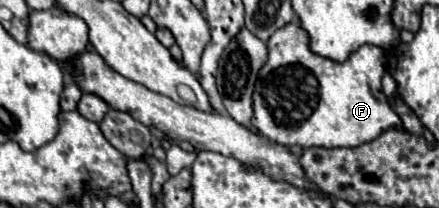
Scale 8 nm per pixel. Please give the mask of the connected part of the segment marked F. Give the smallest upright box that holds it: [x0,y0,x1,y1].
[252,23,402,147]

